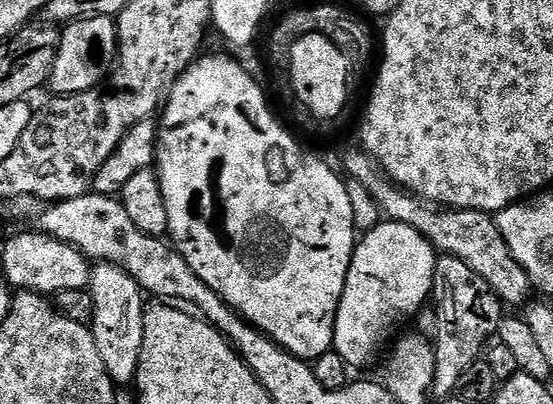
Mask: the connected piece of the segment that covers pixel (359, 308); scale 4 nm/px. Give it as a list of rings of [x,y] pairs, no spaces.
[[[388,219],[382,222],[382,225],[375,226],[366,237],[364,234],[353,246],[353,258],[351,267],[347,271],[347,283],[337,308],[333,349],[354,370],[371,364],[376,359],[381,345],[390,344],[391,338],[398,332],[396,329],[405,320],[415,318],[417,312],[430,300],[433,292],[433,280],[439,256],[437,250],[422,233],[415,231],[415,227],[407,227],[407,223]]]

